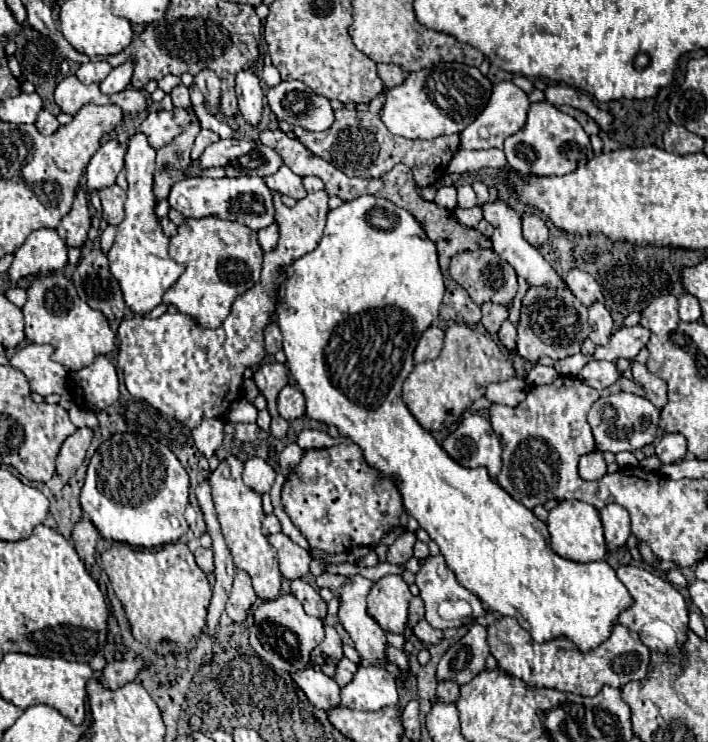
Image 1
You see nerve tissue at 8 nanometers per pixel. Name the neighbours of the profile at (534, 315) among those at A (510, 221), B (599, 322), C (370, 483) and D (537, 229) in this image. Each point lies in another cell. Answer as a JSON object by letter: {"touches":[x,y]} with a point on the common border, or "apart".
{"A":{"touches":[547,285]},"B":{"touches":[587,322]},"C":"apart","D":"apart"}

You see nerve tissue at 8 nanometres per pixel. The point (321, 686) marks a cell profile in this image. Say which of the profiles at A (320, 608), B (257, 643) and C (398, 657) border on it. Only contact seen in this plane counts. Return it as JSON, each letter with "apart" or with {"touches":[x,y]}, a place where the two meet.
{"A":"apart","B":{"touches":[300,669]},"C":"apart"}

